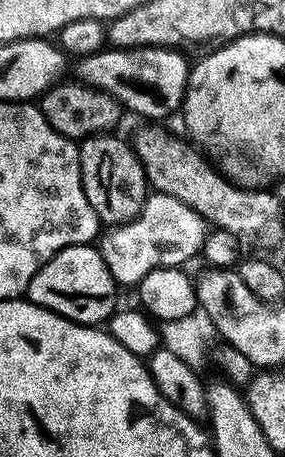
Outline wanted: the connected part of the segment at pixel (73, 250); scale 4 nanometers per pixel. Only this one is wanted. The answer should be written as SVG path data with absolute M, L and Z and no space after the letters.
M81 243L56 253L44 264L32 277L25 298L77 323L102 325L119 306L118 291L119 284L114 282L101 251L97 246Z

